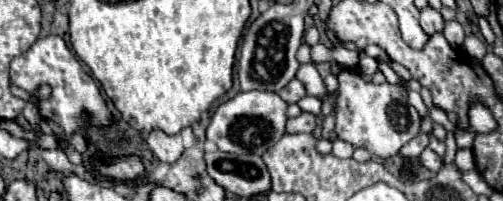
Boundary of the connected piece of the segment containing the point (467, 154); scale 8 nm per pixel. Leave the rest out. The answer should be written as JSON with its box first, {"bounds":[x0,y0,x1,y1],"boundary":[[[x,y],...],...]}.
{"bounds":[456,148,476,170],"boundary":[[[458,148],[456,152],[456,166],[460,170],[476,170],[476,164],[474,164],[474,152],[472,148]]]}

